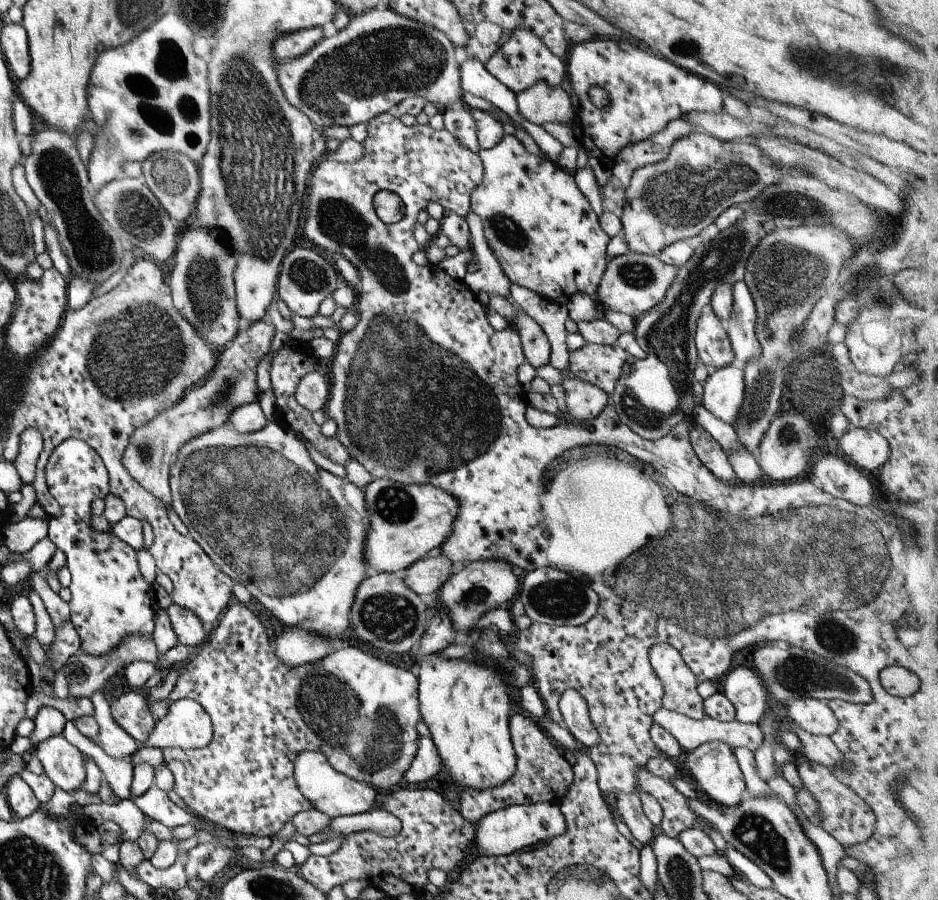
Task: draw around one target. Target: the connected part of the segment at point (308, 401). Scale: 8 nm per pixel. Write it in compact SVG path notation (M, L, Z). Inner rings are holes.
M308 372L297 383L293 398L309 412L324 410L328 399L329 389L323 377L313 372Z

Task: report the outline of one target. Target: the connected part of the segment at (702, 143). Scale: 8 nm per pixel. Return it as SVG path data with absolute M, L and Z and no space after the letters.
M693 127L688 135L670 144L669 152L663 160L643 165L632 172L629 184L624 188L621 205L620 223L624 232L622 236L629 251L657 256L667 245L699 234L727 207L741 206L764 186L786 179L792 180L791 176L786 175L786 170L777 169L772 163L764 160L754 144L719 140L708 135L703 129Z

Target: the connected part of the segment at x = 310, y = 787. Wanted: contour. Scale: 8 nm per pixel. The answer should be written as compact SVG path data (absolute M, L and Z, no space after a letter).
M300 752L293 761L292 769L294 782L299 792L315 809L320 810L329 818L366 813L373 808L373 801L376 797L373 787L365 786L365 783L355 782L351 777L336 773L320 752Z

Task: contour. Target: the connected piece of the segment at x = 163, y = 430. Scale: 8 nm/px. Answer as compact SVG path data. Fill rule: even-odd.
M266 319L252 322L245 330L237 331L236 335L223 350L218 352L213 370L205 380L187 390L175 405L169 407L166 411L157 413L148 423L142 427L137 427L132 432L127 446L123 449L120 458L121 464L131 478L134 478L145 490L148 490L153 496L159 497L164 502L166 510L171 507L167 472L169 465L173 462L173 458L176 457L177 449L191 437L220 427L227 422L227 415L236 406L259 400L255 384L257 363L270 352L270 344L274 332L274 325Z

